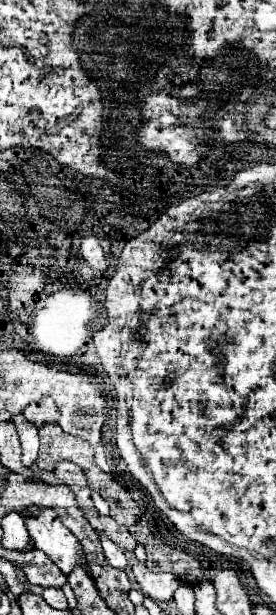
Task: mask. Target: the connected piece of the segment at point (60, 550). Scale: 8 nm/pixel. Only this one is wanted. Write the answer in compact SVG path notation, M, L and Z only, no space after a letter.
M32 505L30 515L26 517L26 527L34 539L34 547L44 551L64 575L68 575L76 563L86 565L86 559L78 555L78 539L62 525L54 509Z

